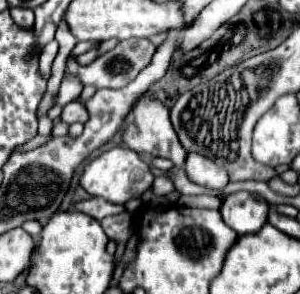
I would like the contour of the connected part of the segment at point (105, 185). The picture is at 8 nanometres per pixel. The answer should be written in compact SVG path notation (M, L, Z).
M114 147L106 153L102 153L98 159L94 159L90 165L86 165L84 175L80 177L80 185L92 195L102 197L110 203L128 203L130 199L140 199L144 191L152 189L154 175L150 171L150 165L132 149L128 147Z

